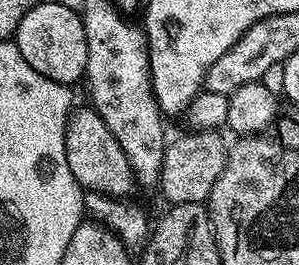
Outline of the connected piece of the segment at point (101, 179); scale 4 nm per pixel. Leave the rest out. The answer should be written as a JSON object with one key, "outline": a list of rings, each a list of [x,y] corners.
{"outline":[[[78,107],[70,115],[69,125],[65,128],[65,145],[67,146],[67,166],[71,166],[71,174],[86,193],[98,192],[100,196],[125,198],[135,187],[135,175],[132,164],[123,146],[119,144],[106,122],[92,107]]]}

